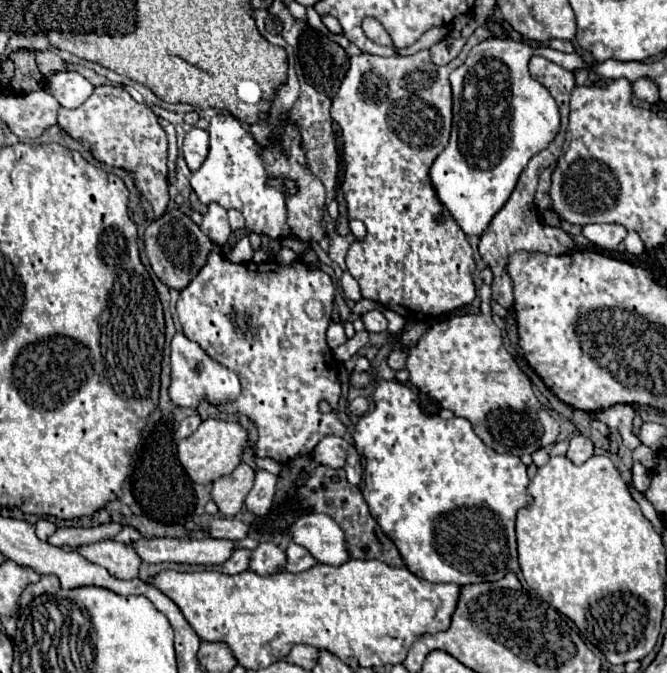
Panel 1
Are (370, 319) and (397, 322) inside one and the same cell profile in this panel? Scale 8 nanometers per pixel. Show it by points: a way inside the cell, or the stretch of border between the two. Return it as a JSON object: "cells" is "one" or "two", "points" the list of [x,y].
{"cells":"two","points":[[383,312],[383,314],[386,316],[386,319],[388,320],[387,331]]}

